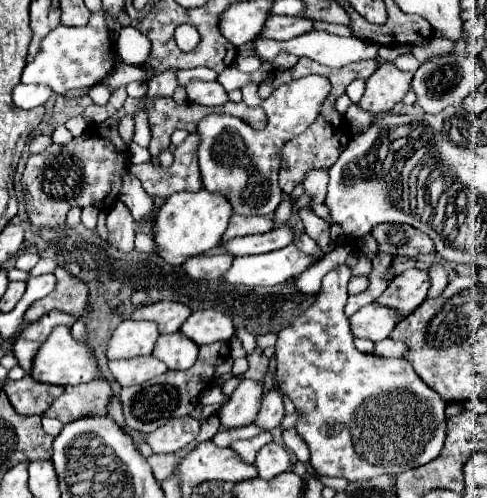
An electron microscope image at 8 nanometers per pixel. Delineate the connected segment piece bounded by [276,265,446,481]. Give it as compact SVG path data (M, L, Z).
M346 265L330 271L322 281L320 295L306 313L278 333L278 387L290 397L300 415L294 429L306 441L310 449L310 463L320 475L344 477L346 481L372 479L384 473L400 475L406 469L426 465L440 455L446 437L446 403L416 375L406 359L364 355L354 347L350 321L344 313L348 299L346 283L350 277L352 273Z

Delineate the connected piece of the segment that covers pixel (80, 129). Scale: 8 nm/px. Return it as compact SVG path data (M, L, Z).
M82 116L69 119L65 126L73 134L74 137L82 135L87 128L87 123Z

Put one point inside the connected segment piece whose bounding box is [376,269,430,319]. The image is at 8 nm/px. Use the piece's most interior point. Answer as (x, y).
(406, 291)

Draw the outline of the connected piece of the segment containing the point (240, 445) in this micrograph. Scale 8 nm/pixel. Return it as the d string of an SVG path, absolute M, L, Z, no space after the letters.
M264 431L264 433L256 435L256 437L248 439L248 441L236 441L236 443L232 443L230 449L234 449L244 463L252 463L254 457L256 457L256 453L260 451L260 447L266 445L266 443L270 443L270 441L272 441L272 435L268 431Z

